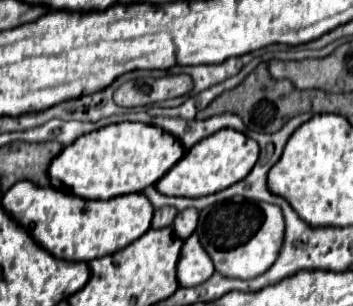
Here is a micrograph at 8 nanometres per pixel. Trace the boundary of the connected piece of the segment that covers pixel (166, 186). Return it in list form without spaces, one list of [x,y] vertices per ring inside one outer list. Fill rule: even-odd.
[[[220,129],[214,135],[202,139],[192,149],[188,149],[180,163],[176,163],[154,187],[164,195],[176,197],[204,197],[216,191],[222,191],[238,181],[242,181],[252,165],[258,161],[258,145],[256,141],[244,137],[244,133],[236,129]]]

